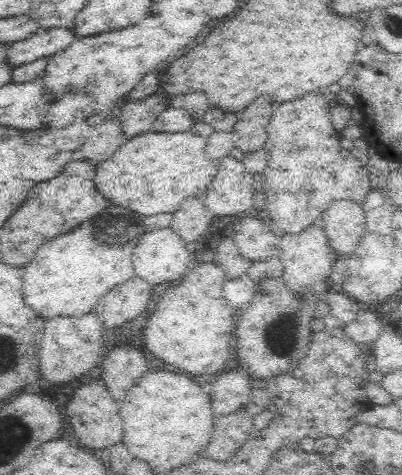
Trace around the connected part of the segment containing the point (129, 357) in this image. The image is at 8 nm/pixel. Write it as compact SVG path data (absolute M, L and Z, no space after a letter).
M114 348L102 360L102 378L116 400L122 400L134 378L148 372L146 356L136 348Z

